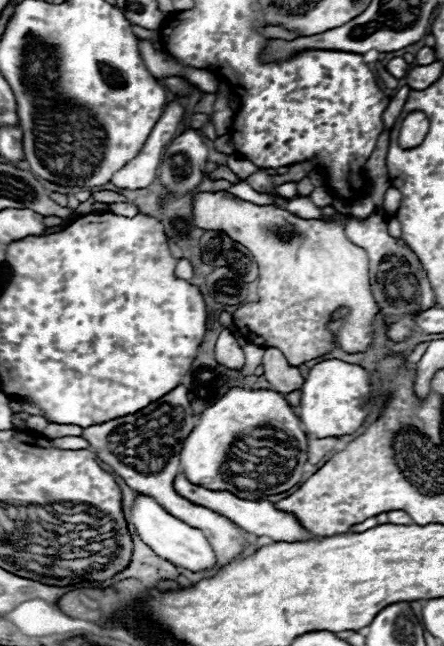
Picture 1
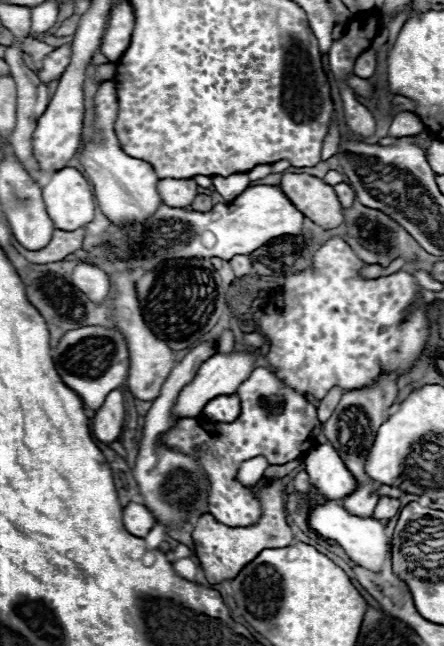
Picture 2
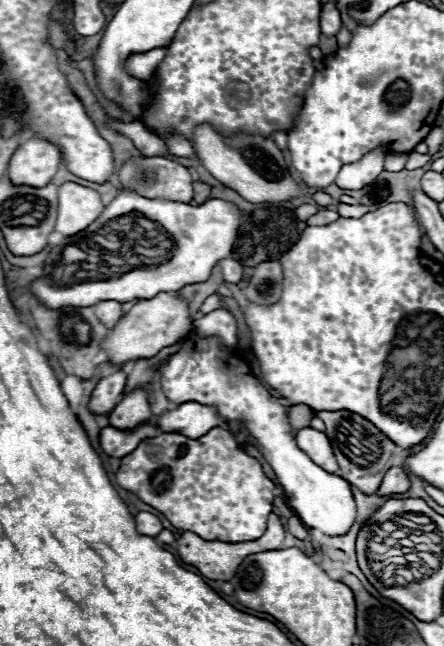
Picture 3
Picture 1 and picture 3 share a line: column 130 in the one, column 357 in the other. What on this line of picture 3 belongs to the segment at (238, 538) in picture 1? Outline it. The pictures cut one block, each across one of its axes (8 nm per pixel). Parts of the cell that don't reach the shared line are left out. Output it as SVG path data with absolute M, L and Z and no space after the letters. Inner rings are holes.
M338 410L338 412L316 412L316 416L322 418L326 424L326 436L332 442L334 454L342 470L342 478L348 480L352 486L356 486L360 492L374 494L380 488L386 462L390 460L390 456L396 452L398 446L392 444L388 436L384 436L370 420L366 420L360 414Z

